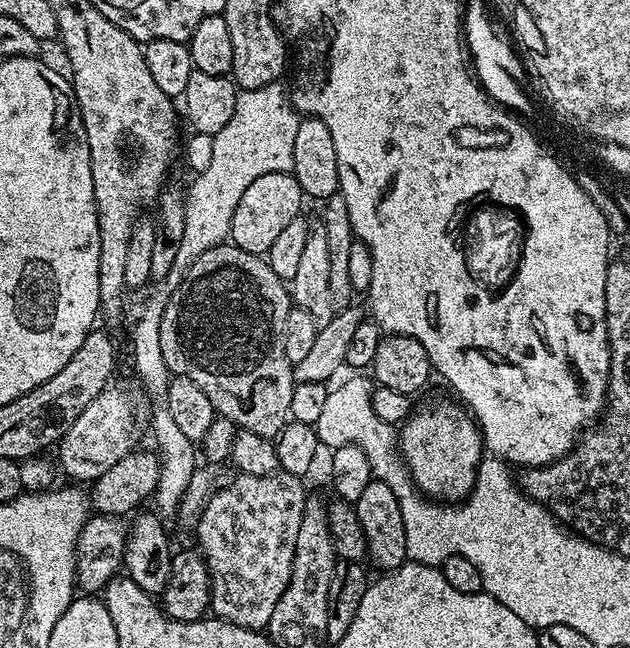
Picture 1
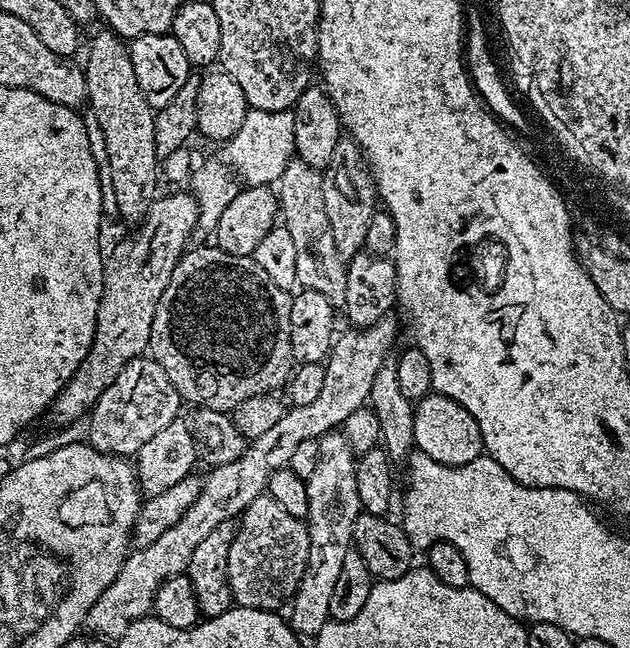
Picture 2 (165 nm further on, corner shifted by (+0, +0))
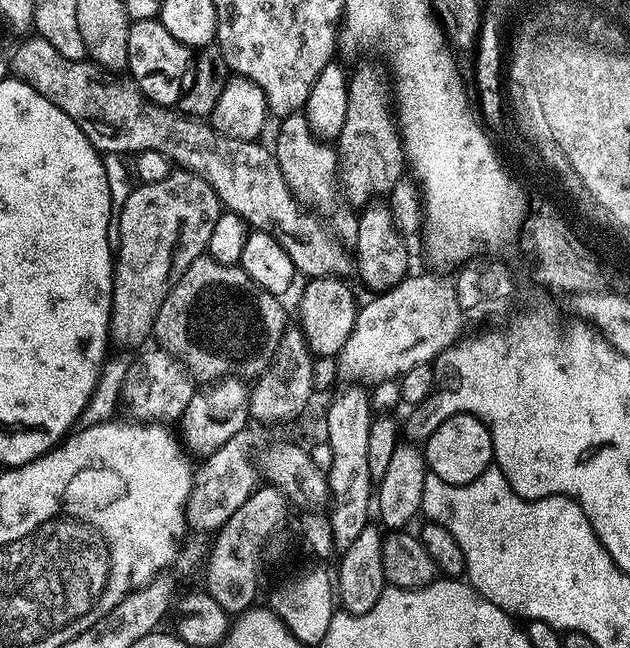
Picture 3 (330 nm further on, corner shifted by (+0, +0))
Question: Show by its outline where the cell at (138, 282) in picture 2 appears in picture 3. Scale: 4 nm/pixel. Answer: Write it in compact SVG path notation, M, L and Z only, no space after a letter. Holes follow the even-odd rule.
M172 170L161 181L137 183L122 206L120 221L120 246L114 252L114 271L112 273L112 322L110 332L113 337L125 340L128 344L140 344L153 335L152 327L158 310L166 298L174 280L174 271L182 273L198 257L205 255L210 236L222 213L222 205L216 191L197 172Z

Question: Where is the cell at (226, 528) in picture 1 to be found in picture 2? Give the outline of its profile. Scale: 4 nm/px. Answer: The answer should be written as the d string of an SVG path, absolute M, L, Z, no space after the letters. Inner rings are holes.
M270 495L260 496L239 517L236 537L228 551L228 585L232 591L233 601L241 608L275 612L283 609L296 595L300 579L308 565L308 526L301 517L290 514Z

